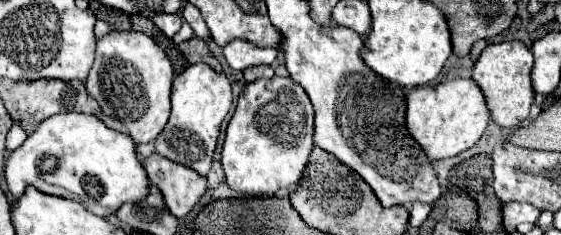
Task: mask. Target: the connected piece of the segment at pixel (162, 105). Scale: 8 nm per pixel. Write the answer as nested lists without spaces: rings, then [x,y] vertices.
[[[135,30],[109,32],[107,36],[97,40],[97,56],[95,56],[95,64],[87,76],[87,90],[99,102],[103,114],[113,116],[127,126],[135,144],[147,144],[147,142],[153,142],[161,134],[161,130],[165,128],[165,124],[169,120],[173,76],[175,76],[175,70],[173,70],[171,60],[167,58],[165,50],[155,40],[151,40],[147,34],[135,32]]]

